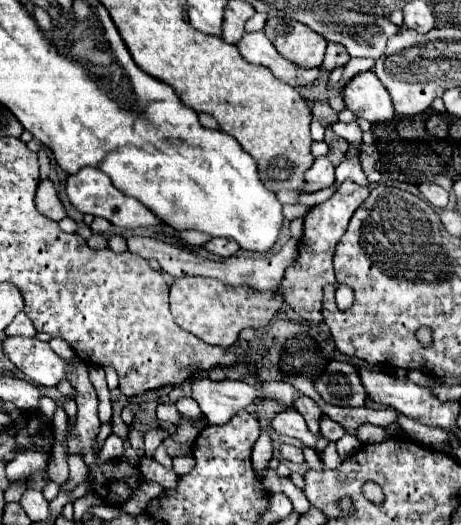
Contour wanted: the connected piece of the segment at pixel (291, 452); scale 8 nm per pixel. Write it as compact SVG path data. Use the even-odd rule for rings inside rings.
M281 445L279 447L279 453L283 459L291 461L291 463L303 463L303 453L299 447L293 447L293 445Z

